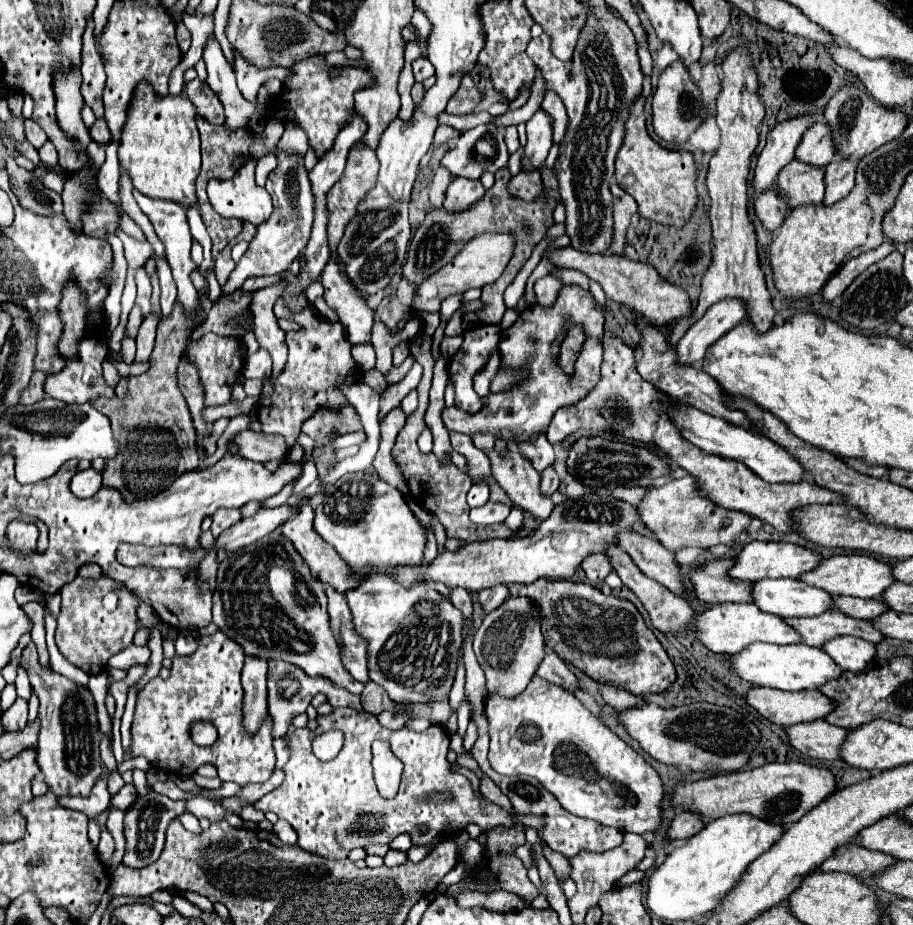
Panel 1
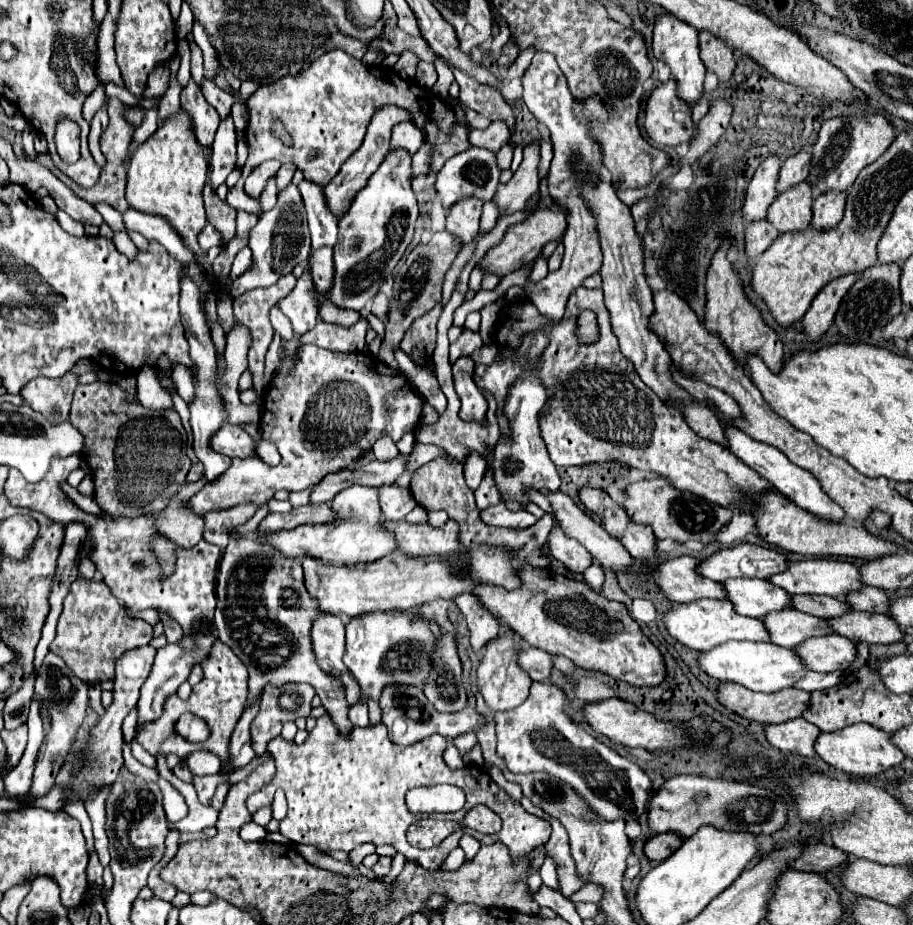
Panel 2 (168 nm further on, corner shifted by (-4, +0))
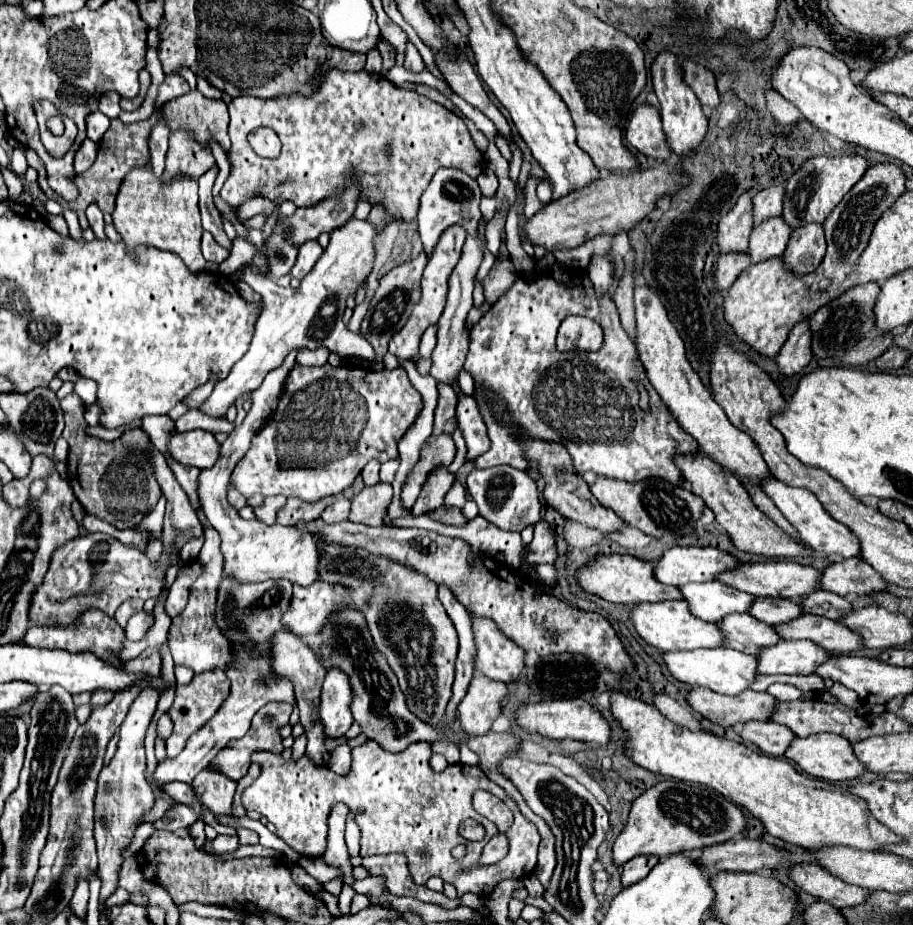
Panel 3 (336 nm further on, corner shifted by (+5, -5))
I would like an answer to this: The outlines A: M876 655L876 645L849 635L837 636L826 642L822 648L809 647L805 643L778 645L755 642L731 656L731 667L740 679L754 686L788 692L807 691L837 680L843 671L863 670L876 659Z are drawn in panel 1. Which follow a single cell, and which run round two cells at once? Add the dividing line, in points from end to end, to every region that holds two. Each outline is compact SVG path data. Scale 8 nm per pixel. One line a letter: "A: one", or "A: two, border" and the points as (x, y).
A: two, border (822, 647), (832, 659), (843, 670)

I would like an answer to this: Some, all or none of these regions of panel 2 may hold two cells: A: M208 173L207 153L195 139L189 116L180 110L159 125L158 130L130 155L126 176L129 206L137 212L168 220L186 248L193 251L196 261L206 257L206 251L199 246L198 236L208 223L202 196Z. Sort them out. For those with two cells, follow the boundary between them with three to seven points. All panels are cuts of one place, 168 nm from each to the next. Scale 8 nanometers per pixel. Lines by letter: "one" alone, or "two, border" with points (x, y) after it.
A: one

